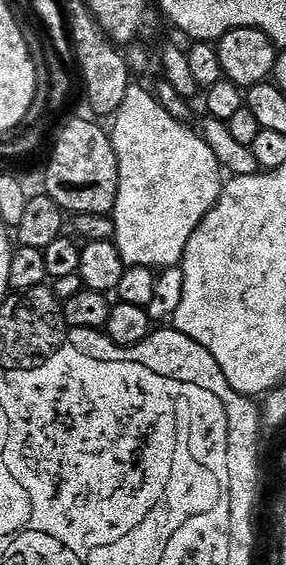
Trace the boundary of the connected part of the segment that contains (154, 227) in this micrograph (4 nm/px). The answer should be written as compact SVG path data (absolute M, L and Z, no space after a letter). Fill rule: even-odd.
M136 82L128 88L112 123L110 133L118 168L117 198L110 215L114 221L113 243L126 267L151 270L177 267L187 242L218 201L224 183L223 169L204 138L197 131L190 132L183 121L172 118L170 112L156 102L153 93Z

